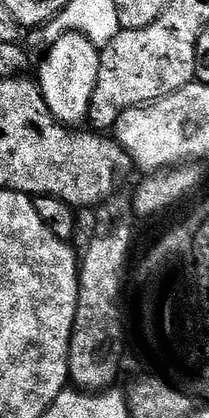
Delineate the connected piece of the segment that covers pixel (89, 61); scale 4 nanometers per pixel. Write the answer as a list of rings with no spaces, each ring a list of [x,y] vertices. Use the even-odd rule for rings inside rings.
[[[68,32],[59,36],[47,52],[48,57],[40,64],[40,80],[38,79],[38,92],[43,107],[59,123],[65,126],[75,125],[75,120],[83,121],[87,115],[87,107],[97,82],[100,53],[80,32]]]

